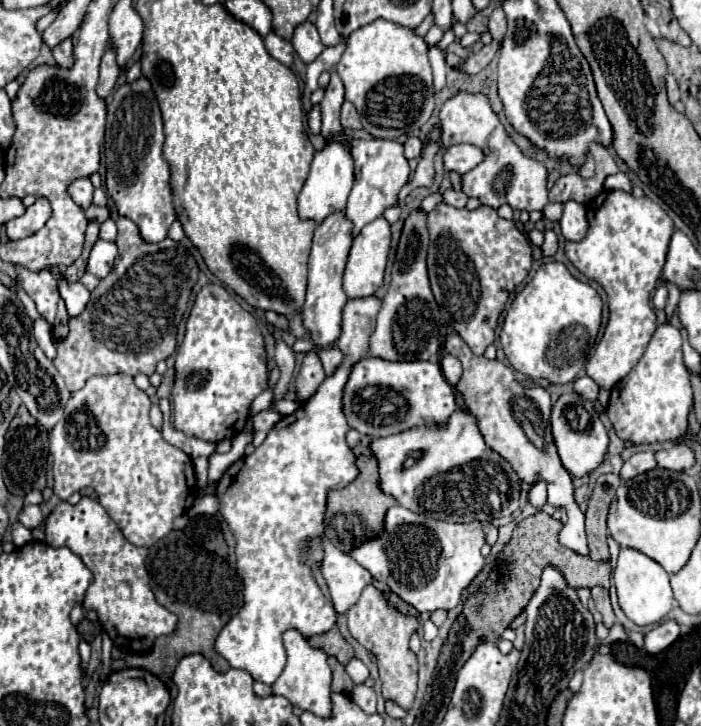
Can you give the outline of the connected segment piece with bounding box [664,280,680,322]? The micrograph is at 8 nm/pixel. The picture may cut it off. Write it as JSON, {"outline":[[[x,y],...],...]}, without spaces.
{"outline":[[[664,280],[664,284],[666,284],[668,290],[670,290],[670,298],[668,298],[668,304],[666,304],[666,320],[670,322],[670,318],[672,318],[672,314],[674,314],[674,308],[678,306],[678,300],[680,300],[680,290],[678,290],[674,284],[666,282],[666,280]]]}

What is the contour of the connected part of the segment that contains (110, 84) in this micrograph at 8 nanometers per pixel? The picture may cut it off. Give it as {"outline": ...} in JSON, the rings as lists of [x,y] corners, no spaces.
{"outline":[[[108,46],[106,54],[102,58],[102,64],[100,64],[100,82],[96,86],[96,92],[100,94],[100,98],[106,98],[112,92],[118,76],[120,76],[120,68],[116,64],[114,50],[112,50],[112,46]]]}

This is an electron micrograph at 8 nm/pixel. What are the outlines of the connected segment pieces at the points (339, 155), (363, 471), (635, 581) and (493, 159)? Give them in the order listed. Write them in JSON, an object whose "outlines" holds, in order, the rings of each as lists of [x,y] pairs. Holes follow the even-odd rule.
{"outlines":[[[[326,144],[320,152],[314,154],[310,174],[304,188],[298,194],[298,216],[302,220],[314,220],[320,224],[328,214],[340,212],[346,208],[350,188],[354,184],[354,160],[340,144]]],[[[358,456],[356,460],[360,476],[342,490],[332,490],[328,494],[328,510],[326,510],[326,532],[324,536],[340,550],[350,552],[350,548],[356,548],[360,542],[368,542],[368,538],[378,538],[384,534],[384,514],[388,506],[396,504],[394,498],[388,498],[380,490],[380,476],[378,476],[378,462],[374,456]],[[336,516],[336,526],[334,526]],[[366,520],[366,526],[364,526]],[[352,544],[352,546],[350,546]]],[[[622,548],[612,580],[614,580],[616,592],[618,592],[618,604],[620,604],[622,612],[634,624],[638,624],[638,626],[658,624],[672,610],[674,596],[672,596],[672,588],[670,588],[670,576],[658,562],[654,562],[646,554],[632,550],[632,548]]],[[[456,92],[452,98],[448,98],[444,102],[444,106],[440,108],[440,124],[442,124],[442,144],[450,146],[450,144],[472,144],[484,150],[484,162],[478,164],[478,168],[466,172],[462,176],[462,192],[470,198],[478,198],[484,206],[490,206],[494,210],[498,210],[502,204],[508,204],[512,210],[542,210],[548,204],[548,170],[542,162],[532,160],[528,156],[522,154],[520,146],[510,138],[510,134],[506,132],[504,124],[498,120],[498,116],[494,114],[490,100],[486,94],[468,94],[468,92]]]]}

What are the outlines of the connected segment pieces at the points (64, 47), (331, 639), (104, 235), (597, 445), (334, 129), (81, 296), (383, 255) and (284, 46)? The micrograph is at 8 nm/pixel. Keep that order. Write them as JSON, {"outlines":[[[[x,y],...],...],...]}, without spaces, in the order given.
{"outlines":[[[[70,38],[64,40],[64,42],[60,42],[60,44],[52,50],[52,54],[54,54],[54,60],[58,62],[58,66],[62,66],[62,68],[72,68],[74,58],[72,58],[72,40],[70,40]]],[[[334,626],[334,628],[332,628],[328,634],[324,634],[324,636],[314,636],[310,646],[324,650],[328,656],[336,656],[340,664],[348,664],[348,660],[354,656],[352,646],[342,638],[342,634],[338,632],[338,626]]],[[[108,218],[106,222],[102,222],[100,238],[108,240],[108,242],[114,242],[114,238],[116,238],[116,222],[114,222],[114,218]]],[[[576,392],[562,394],[552,408],[552,436],[558,448],[562,466],[570,472],[572,478],[582,478],[594,472],[608,452],[608,432],[594,410],[594,402],[580,398]]],[[[332,70],[330,84],[326,88],[326,96],[320,102],[320,112],[322,112],[322,138],[326,142],[334,142],[332,134],[342,134],[344,128],[340,124],[340,106],[344,102],[344,84],[340,76]]],[[[52,266],[50,270],[56,280],[58,280],[58,288],[60,288],[60,296],[62,300],[66,302],[66,310],[70,316],[78,316],[86,304],[88,304],[88,298],[90,298],[90,292],[80,284],[80,282],[68,282],[62,274],[60,274],[60,268],[58,266]]],[[[378,218],[370,224],[366,224],[352,242],[346,272],[344,272],[344,292],[348,294],[348,298],[372,296],[382,286],[388,250],[390,250],[390,224],[384,218]]],[[[270,32],[264,38],[264,46],[268,50],[268,54],[276,60],[280,60],[284,66],[292,66],[292,58],[294,58],[294,48],[288,40],[280,38],[276,32]]]]}

